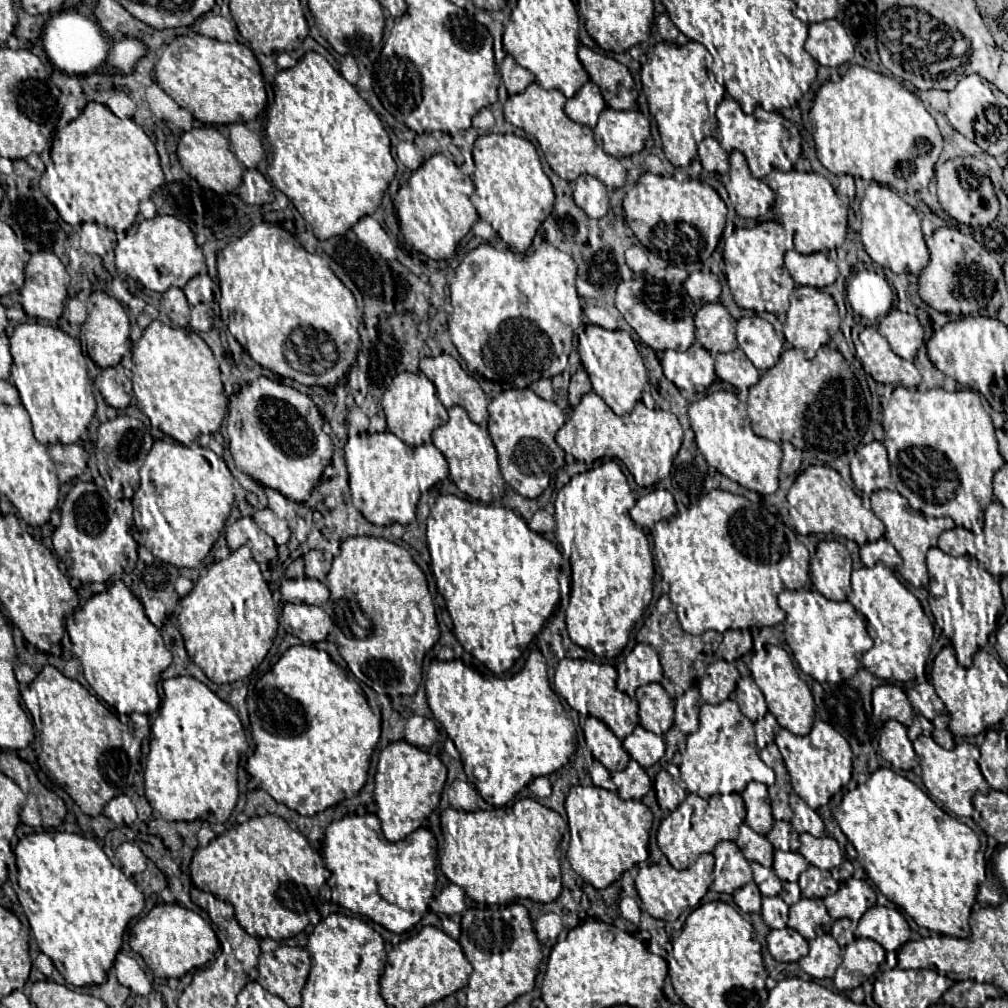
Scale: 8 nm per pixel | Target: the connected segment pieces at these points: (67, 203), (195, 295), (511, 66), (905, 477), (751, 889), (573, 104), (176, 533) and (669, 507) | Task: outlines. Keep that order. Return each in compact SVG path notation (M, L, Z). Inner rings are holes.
M88 103L78 119L58 129L50 151L51 162L39 187L66 223L80 227L80 247L91 255L102 257L113 250L116 233L119 240L125 237L140 203L164 183L160 159L148 135L132 119L116 117L102 103Z
M207 274L193 277L184 287L183 291L190 305L214 302L214 282Z
M506 55L506 59L502 61L500 75L502 75L502 81L504 81L506 89L508 89L508 95L522 93L534 81L534 75L528 69L520 67L510 55Z
M896 387L888 407L882 413L882 427L886 433L884 445L892 465L892 479L898 493L908 499L910 507L928 517L952 517L958 527L976 535L982 533L984 509L992 503L992 477L1006 461L998 453L994 425L982 407L980 395L970 389L950 393L940 387L920 393Z
M750 881L748 885L740 887L738 891L734 891L734 903L744 911L744 913L760 913L760 889Z
M588 81L572 99L566 101L566 115L572 121L588 127L596 127L602 109L606 109L606 103L602 99L598 85L592 81Z
M156 440L139 475L138 491L132 497L134 539L139 545L148 547L158 559L174 567L198 567L220 537L234 503L232 473L226 463L212 449ZM224 485L230 487L230 491L226 491ZM138 503L150 505L156 527L148 525L148 531L136 529L138 519L134 517L134 505Z
M654 489L648 495L642 495L630 509L632 521L644 529L652 529L658 521L672 515L676 515L676 503L666 489Z

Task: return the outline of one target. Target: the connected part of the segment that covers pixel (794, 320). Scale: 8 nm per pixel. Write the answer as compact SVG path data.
M796 287L794 293L790 295L790 309L788 309L788 319L784 324L784 336L790 345L796 349L804 349L808 359L814 359L816 351L826 345L832 335L840 327L840 315L834 299L814 287Z

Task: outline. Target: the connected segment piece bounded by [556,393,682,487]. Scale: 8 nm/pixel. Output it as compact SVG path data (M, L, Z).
M586 393L564 427L556 433L556 443L586 465L592 465L592 461L600 457L620 459L640 487L652 487L668 477L682 443L682 427L676 415L662 409L648 409L642 401L636 403L630 415L618 417L596 393Z

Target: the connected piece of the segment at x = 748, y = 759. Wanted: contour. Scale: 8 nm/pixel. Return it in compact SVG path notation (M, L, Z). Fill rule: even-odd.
M726 699L718 705L702 705L700 729L688 735L680 773L686 789L702 799L710 799L716 793L742 793L750 781L774 785L774 771L766 767L759 757L754 725L740 713L738 703L732 699Z

